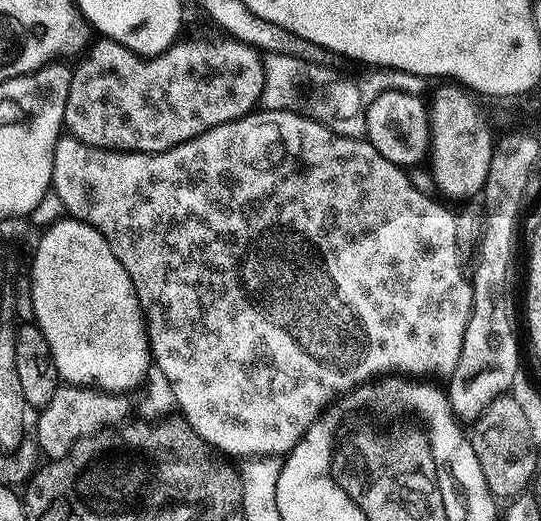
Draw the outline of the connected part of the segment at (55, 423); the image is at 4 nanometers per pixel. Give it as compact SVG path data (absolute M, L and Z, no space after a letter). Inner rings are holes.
M77 384L60 386L52 398L37 413L38 448L47 461L59 460L77 440L94 436L105 428L118 428L131 415L132 400L121 392L104 392L97 388L83 388ZM126 416L126 417L125 417Z

